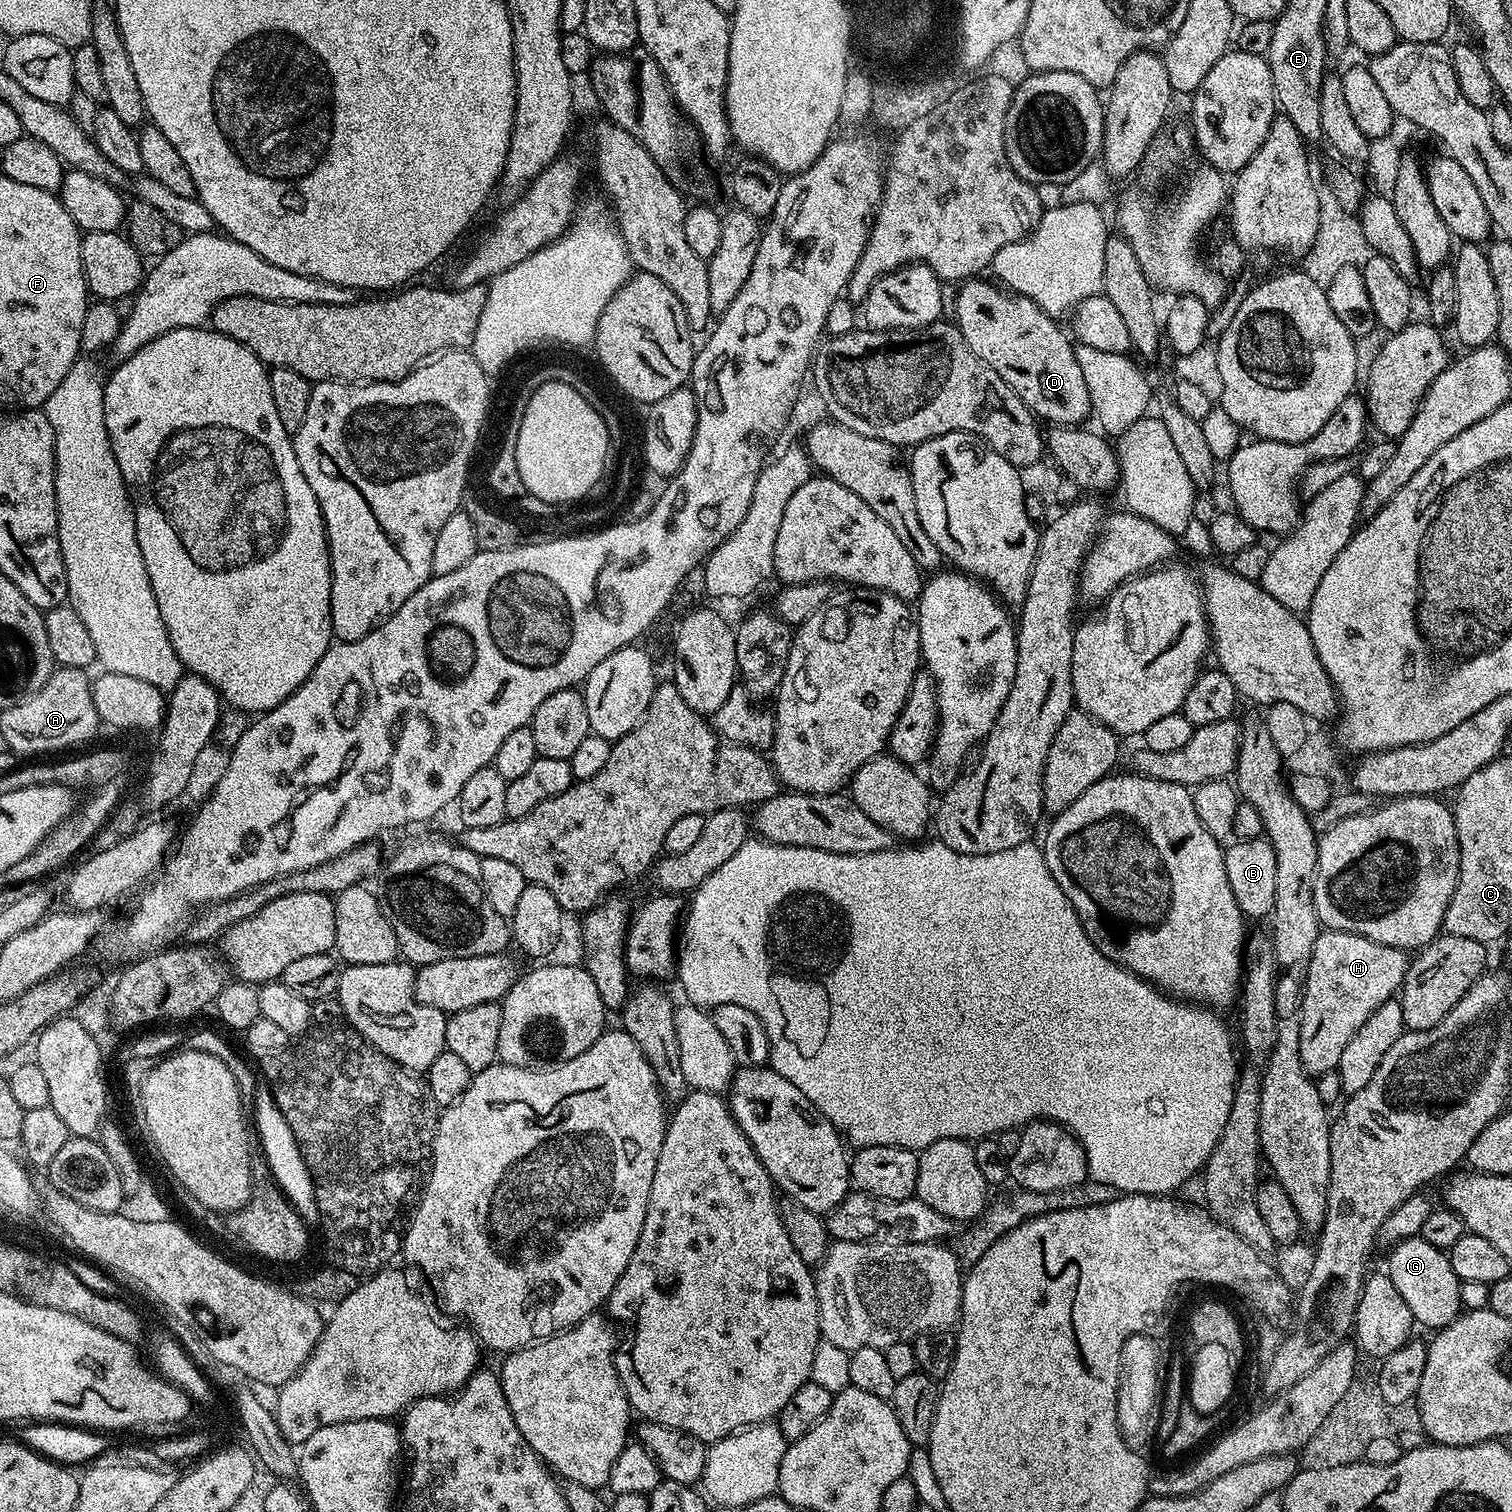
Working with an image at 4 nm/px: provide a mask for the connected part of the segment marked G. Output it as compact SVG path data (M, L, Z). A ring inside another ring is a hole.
M1412 1236L1409 1240L1402 1240L1399 1244L1391 1245L1388 1256L1386 1275L1390 1282L1394 1282L1398 1294L1410 1306L1410 1314L1417 1325L1425 1324L1431 1330L1444 1328L1454 1322L1460 1315L1460 1282L1458 1274L1454 1274L1454 1266L1450 1266L1447 1251L1435 1248L1422 1237Z

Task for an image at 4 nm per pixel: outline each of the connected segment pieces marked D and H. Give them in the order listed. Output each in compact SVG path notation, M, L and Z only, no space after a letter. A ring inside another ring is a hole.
M973 278L963 281L960 289L954 292L954 323L959 328L962 338L974 350L974 354L986 365L997 372L999 378L1006 382L1022 398L1022 402L1030 411L1035 412L1041 421L1052 426L1080 426L1089 419L1092 411L1090 390L1086 386L1086 378L1082 374L1080 356L1072 349L1068 341L1069 333L1059 328L1053 317L1040 309L1034 301L1025 296L1018 296L1011 290L987 284L984 278Z
M1335 930L1321 931L1314 942L1314 954L1310 958L1310 970L1304 983L1304 997L1300 1011L1300 1037L1298 1050L1302 1054L1302 1066L1313 1077L1324 1072L1335 1072L1342 1058L1342 1050L1346 1050L1346 1042L1358 1034L1362 1022L1382 1006L1382 1002L1393 999L1404 984L1404 975L1408 972L1410 956L1405 949L1386 946L1374 942L1365 936L1353 932Z

